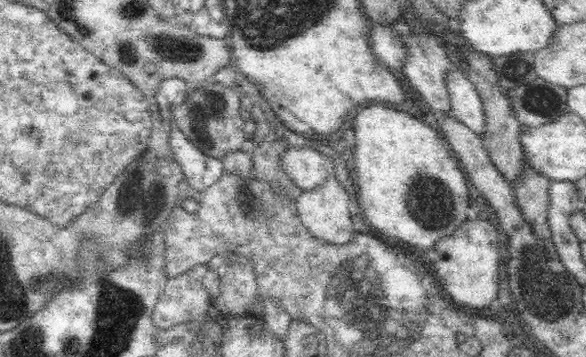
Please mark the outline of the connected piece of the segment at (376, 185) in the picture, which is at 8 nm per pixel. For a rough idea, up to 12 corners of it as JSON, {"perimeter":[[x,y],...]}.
{"perimeter":[[398,107],[354,119],[358,205],[392,243],[466,221],[460,161]]}

